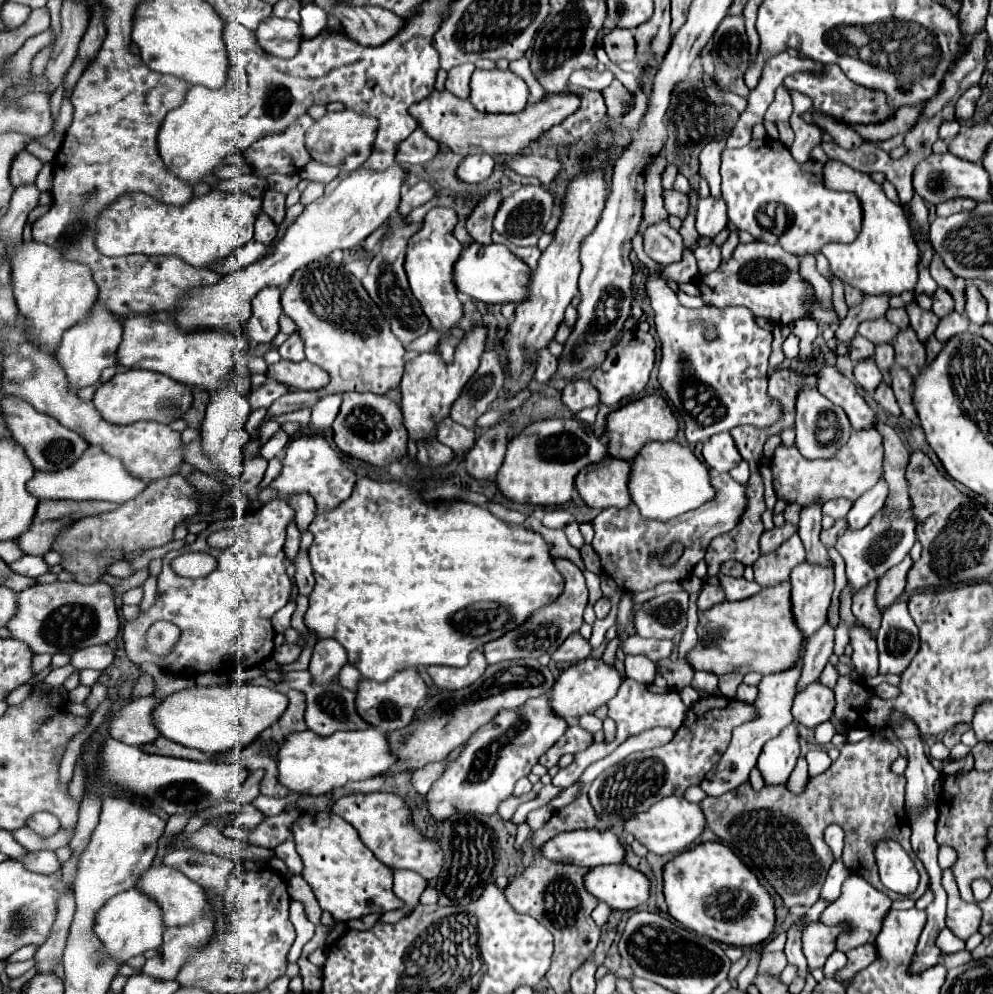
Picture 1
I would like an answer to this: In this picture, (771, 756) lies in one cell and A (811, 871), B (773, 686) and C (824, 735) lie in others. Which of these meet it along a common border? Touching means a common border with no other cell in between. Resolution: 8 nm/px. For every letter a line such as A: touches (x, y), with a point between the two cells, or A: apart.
A: touches (776, 783)
B: touches (770, 740)
C: apart

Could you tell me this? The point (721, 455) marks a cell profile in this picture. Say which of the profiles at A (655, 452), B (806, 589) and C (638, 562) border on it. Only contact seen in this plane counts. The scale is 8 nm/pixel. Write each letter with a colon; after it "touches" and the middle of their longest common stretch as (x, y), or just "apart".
A: touches (706, 464)
B: apart
C: touches (718, 471)

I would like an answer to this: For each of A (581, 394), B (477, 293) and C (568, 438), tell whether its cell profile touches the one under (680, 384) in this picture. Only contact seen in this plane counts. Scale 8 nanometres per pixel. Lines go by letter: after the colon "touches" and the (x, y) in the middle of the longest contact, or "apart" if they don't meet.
A: apart
B: apart
C: apart

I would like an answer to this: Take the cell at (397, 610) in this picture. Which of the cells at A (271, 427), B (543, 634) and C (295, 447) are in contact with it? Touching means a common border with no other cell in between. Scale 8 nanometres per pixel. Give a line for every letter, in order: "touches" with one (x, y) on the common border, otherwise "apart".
A: apart
B: touches (536, 609)
C: touches (343, 500)

